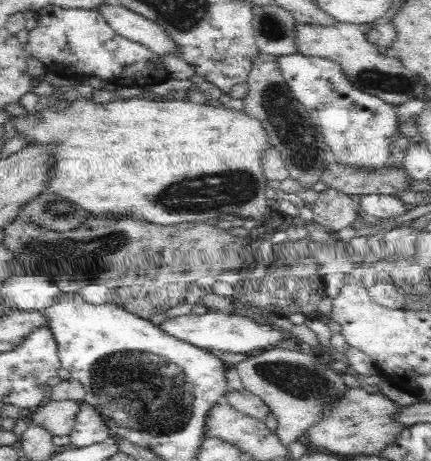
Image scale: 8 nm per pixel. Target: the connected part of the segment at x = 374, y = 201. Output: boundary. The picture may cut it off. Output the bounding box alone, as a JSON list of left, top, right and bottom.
[359,194,410,221]

